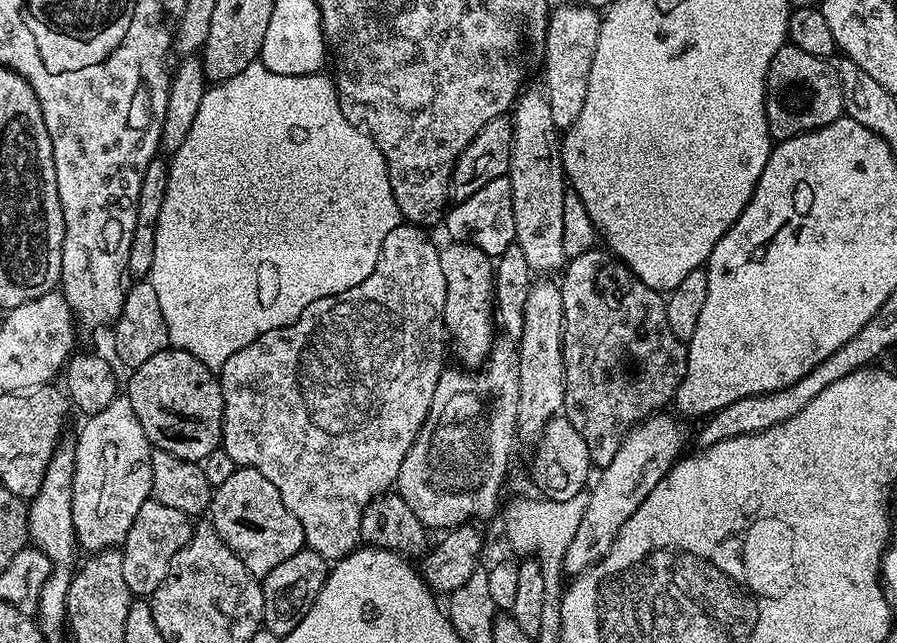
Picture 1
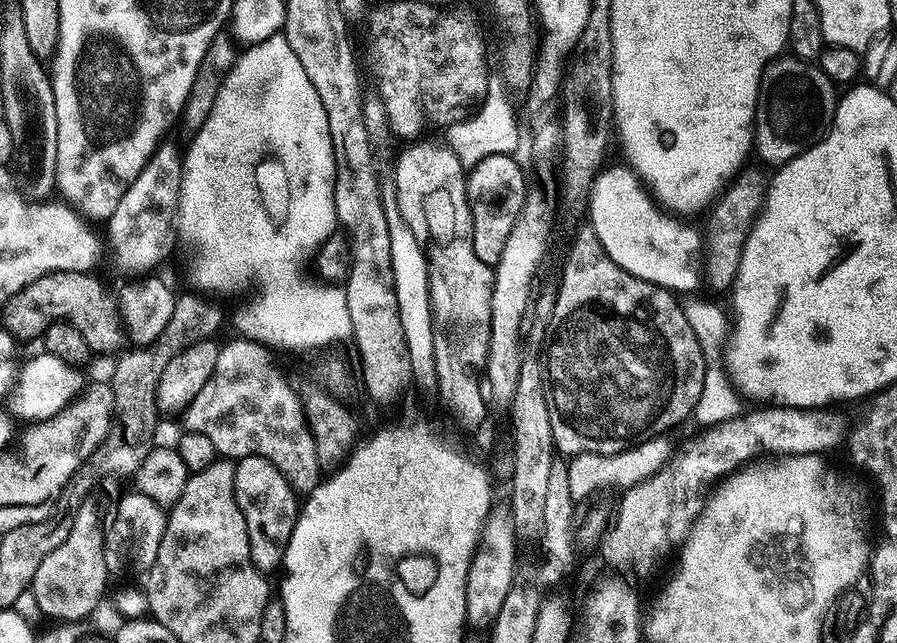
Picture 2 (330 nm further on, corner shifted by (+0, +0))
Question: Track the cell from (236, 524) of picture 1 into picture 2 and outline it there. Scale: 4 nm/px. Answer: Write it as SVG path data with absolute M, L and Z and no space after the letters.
M247 456L235 461L234 490L238 510L242 510L242 518L246 518L246 530L250 538L250 558L258 571L272 574L284 562L286 546L290 542L290 534L294 534L294 526L298 515L298 493L286 482L282 470L261 456Z

